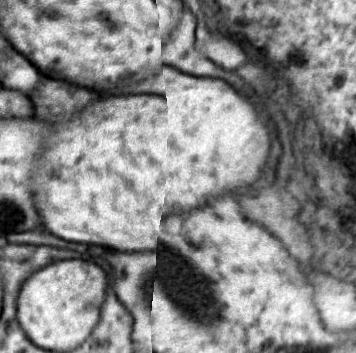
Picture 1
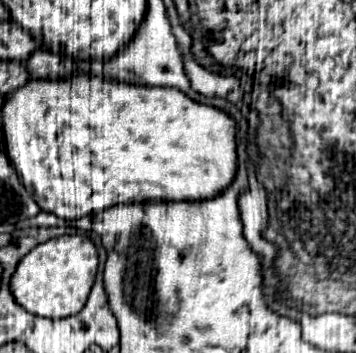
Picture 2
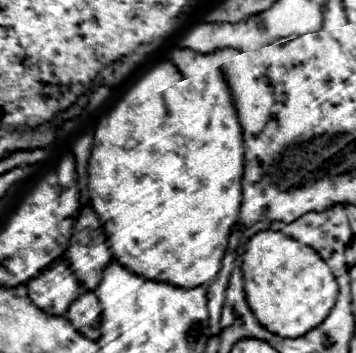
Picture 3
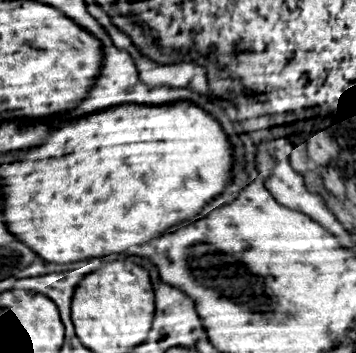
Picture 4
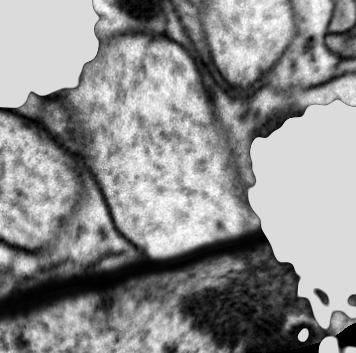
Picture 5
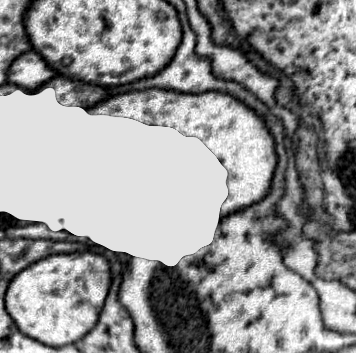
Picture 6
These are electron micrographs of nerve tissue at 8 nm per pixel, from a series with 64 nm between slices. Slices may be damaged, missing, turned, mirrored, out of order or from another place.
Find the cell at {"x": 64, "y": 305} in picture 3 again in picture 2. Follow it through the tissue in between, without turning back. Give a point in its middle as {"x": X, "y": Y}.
{"x": 10, "y": 42}

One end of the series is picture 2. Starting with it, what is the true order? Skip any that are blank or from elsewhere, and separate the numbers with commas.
2, 5, 4, 1, 6, 3

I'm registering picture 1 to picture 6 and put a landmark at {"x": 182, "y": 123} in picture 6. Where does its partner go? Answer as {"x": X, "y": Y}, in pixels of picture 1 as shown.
{"x": 180, "y": 103}

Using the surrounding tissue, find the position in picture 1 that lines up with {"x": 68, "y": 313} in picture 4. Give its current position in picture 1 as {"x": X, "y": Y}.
{"x": 11, "y": 296}

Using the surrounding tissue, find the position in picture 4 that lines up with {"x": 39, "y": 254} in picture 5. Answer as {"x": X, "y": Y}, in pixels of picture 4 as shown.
{"x": 83, "y": 31}

